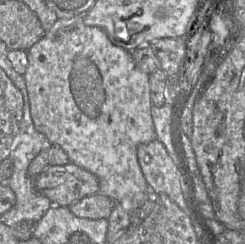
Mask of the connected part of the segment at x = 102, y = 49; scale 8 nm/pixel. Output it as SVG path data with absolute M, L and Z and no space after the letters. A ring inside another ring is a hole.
M83 16L72 18L58 18L52 28L46 31L43 37L35 43L28 51L28 65L23 75L30 104L30 115L35 129L43 134L50 145L59 146L68 156L69 161L95 175L99 182L99 194L107 196L116 204L128 212L134 213L153 195L143 176L137 159L137 148L139 145L149 143L157 139L152 116L151 97L149 87L149 75L142 72L132 59L131 52L114 45L107 34L99 27L84 24Z

